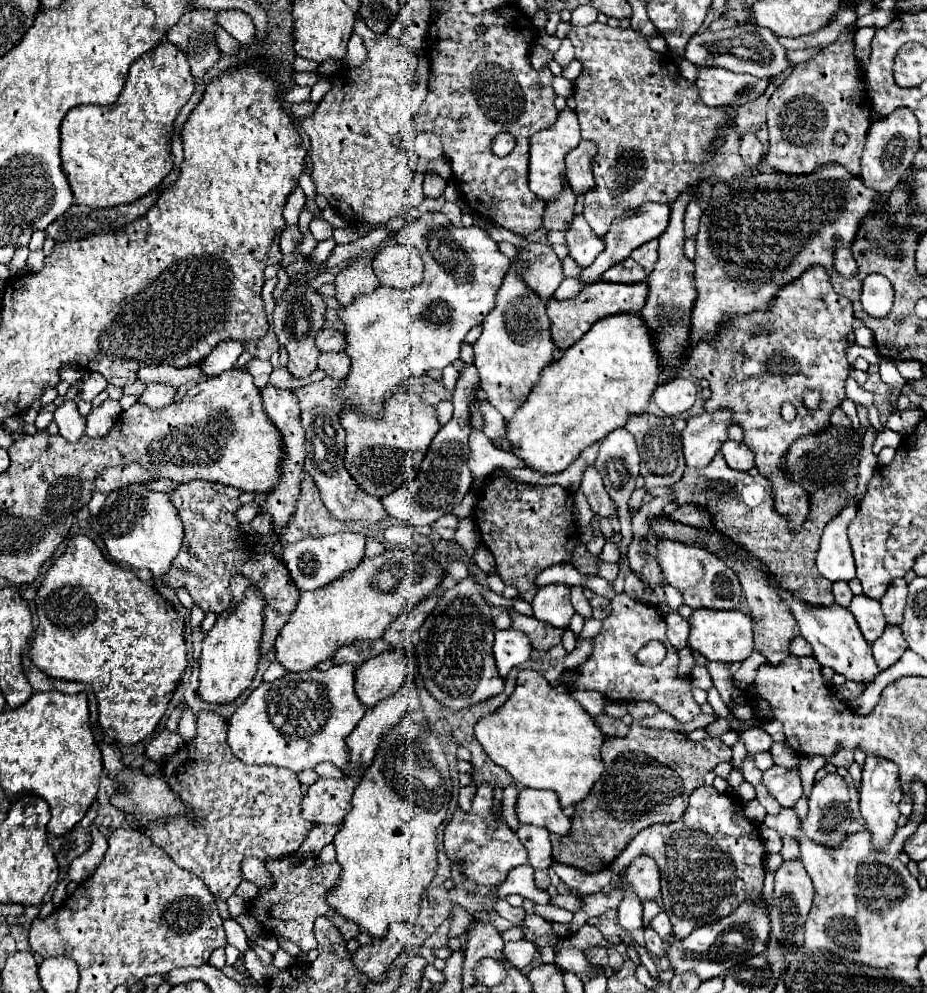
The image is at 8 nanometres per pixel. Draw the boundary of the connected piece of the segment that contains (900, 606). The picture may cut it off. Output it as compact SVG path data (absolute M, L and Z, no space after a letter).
M897 578L891 582L889 590L881 598L881 606L883 606L883 614L887 618L887 624L903 622L905 602L907 602L907 582L903 578Z

